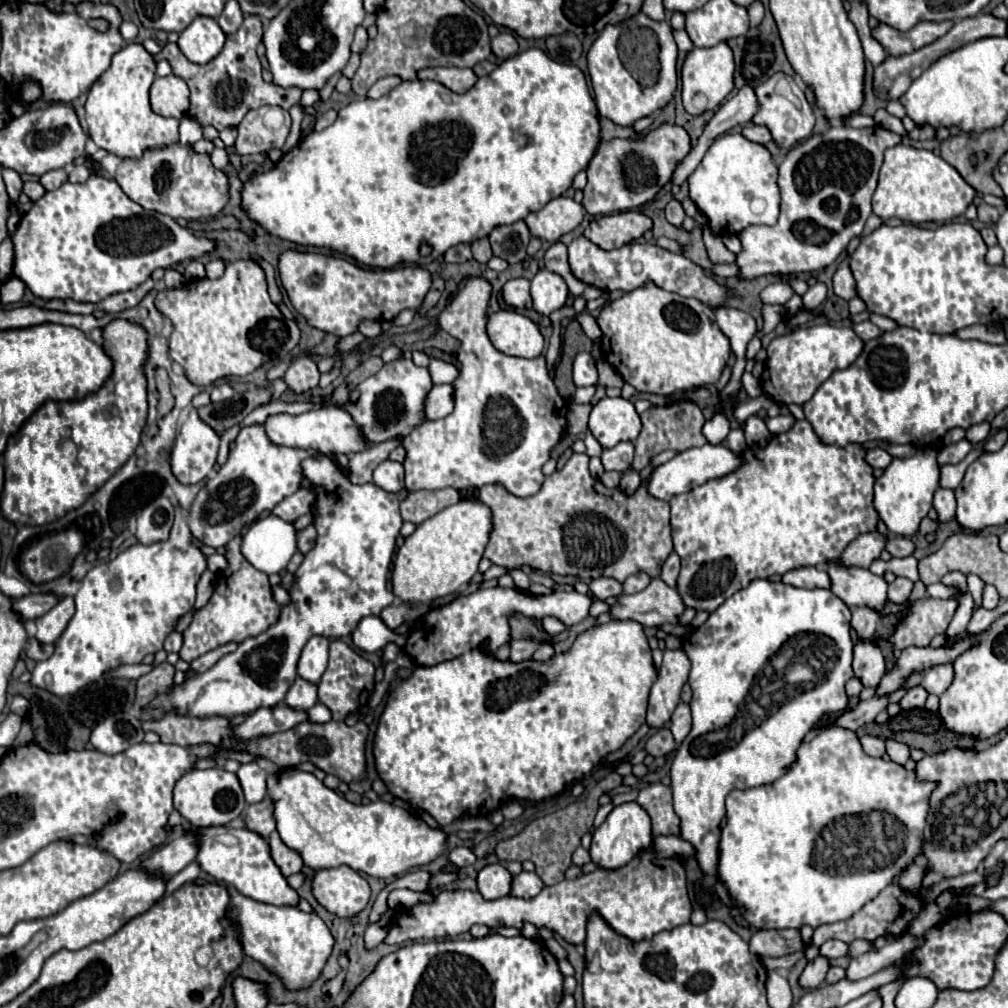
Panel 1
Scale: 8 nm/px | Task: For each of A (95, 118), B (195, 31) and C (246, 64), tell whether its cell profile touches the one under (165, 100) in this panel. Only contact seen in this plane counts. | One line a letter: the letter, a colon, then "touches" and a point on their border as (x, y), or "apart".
A: touches (151, 105)
B: apart
C: touches (188, 89)

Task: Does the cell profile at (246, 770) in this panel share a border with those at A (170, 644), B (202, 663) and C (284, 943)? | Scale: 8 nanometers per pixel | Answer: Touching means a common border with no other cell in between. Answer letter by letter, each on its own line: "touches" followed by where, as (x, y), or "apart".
A: apart
B: apart
C: apart

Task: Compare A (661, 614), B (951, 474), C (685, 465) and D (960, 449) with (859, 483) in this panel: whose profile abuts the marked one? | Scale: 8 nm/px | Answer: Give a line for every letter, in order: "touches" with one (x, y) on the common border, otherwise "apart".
A: touches (680, 597)
B: apart
C: touches (710, 480)
D: apart

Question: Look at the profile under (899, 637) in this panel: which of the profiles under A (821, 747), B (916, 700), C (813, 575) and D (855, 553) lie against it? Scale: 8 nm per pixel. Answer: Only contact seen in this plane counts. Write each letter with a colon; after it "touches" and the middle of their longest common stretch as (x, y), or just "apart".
A: apart
B: apart
C: apart
D: apart

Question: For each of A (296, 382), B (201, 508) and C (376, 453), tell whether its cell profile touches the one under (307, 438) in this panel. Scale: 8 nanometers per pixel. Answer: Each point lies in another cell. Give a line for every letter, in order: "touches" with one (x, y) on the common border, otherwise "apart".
A: apart
B: touches (283, 445)
C: touches (358, 450)

